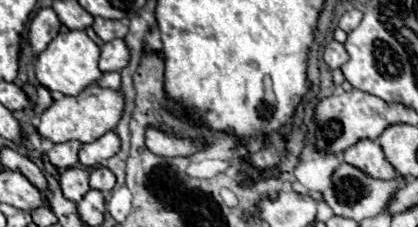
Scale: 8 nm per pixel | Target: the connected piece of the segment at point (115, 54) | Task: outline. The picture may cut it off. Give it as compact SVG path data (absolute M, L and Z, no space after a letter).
M112 39L104 43L100 53L100 69L102 71L122 71L130 61L130 49L124 39Z

